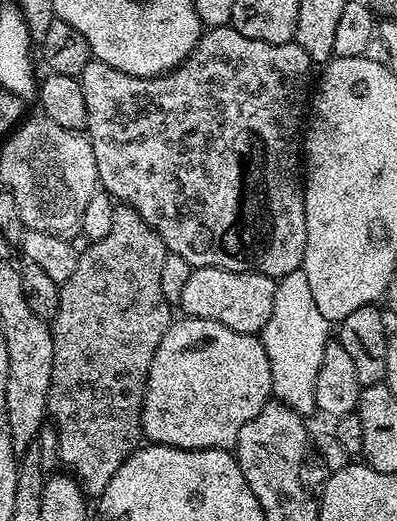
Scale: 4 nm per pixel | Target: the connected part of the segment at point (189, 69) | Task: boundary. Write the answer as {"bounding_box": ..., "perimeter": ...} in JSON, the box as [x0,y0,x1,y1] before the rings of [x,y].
{"bounding_box":[78,25,313,279],"perimeter":[[[216,25],[208,28],[203,36],[199,38],[197,47],[189,54],[186,61],[181,62],[177,68],[171,69],[167,73],[162,73],[160,77],[138,77],[137,75],[129,75],[125,71],[117,71],[113,67],[109,67],[100,61],[91,60],[85,67],[85,71],[79,74],[78,78],[81,83],[81,91],[85,95],[85,109],[87,111],[85,136],[91,141],[93,159],[97,159],[97,175],[99,176],[102,192],[110,193],[116,202],[132,205],[141,215],[141,219],[145,219],[145,223],[149,223],[149,227],[153,227],[153,231],[157,231],[157,235],[161,235],[161,239],[165,243],[168,253],[181,255],[181,259],[185,259],[193,267],[217,267],[218,269],[237,271],[238,273],[260,273],[266,277],[273,277],[276,279],[285,277],[289,275],[290,272],[297,271],[303,264],[305,243],[307,242],[305,203],[303,202],[304,178],[301,176],[301,130],[305,125],[305,110],[309,105],[309,86],[313,81],[311,69],[313,69],[313,63],[309,59],[309,55],[305,55],[305,51],[301,51],[301,47],[295,44],[294,41],[281,43],[280,45],[261,43],[261,39],[245,39],[245,35],[241,35],[241,31],[232,29],[230,25]]]}

